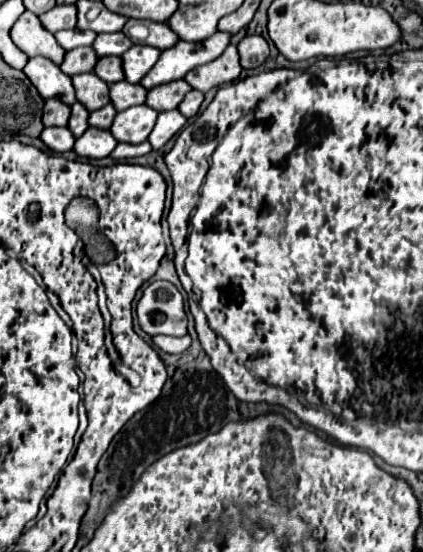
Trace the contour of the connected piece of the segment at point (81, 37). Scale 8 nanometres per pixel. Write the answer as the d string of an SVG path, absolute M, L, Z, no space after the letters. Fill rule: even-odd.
M61 30L55 34L55 40L57 44L61 44L61 48L65 48L67 52L73 50L73 48L79 48L79 46L91 46L93 40L95 40L95 32L93 30Z

